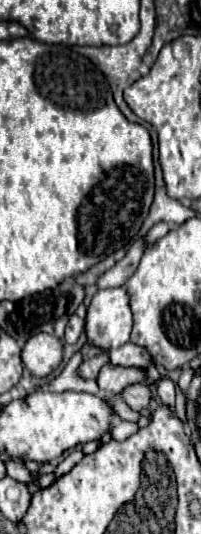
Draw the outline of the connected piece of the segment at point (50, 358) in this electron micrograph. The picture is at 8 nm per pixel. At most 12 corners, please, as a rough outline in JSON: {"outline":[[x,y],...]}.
{"outline":[[34,334],[22,362],[34,378],[46,378],[62,362],[62,342]]}

